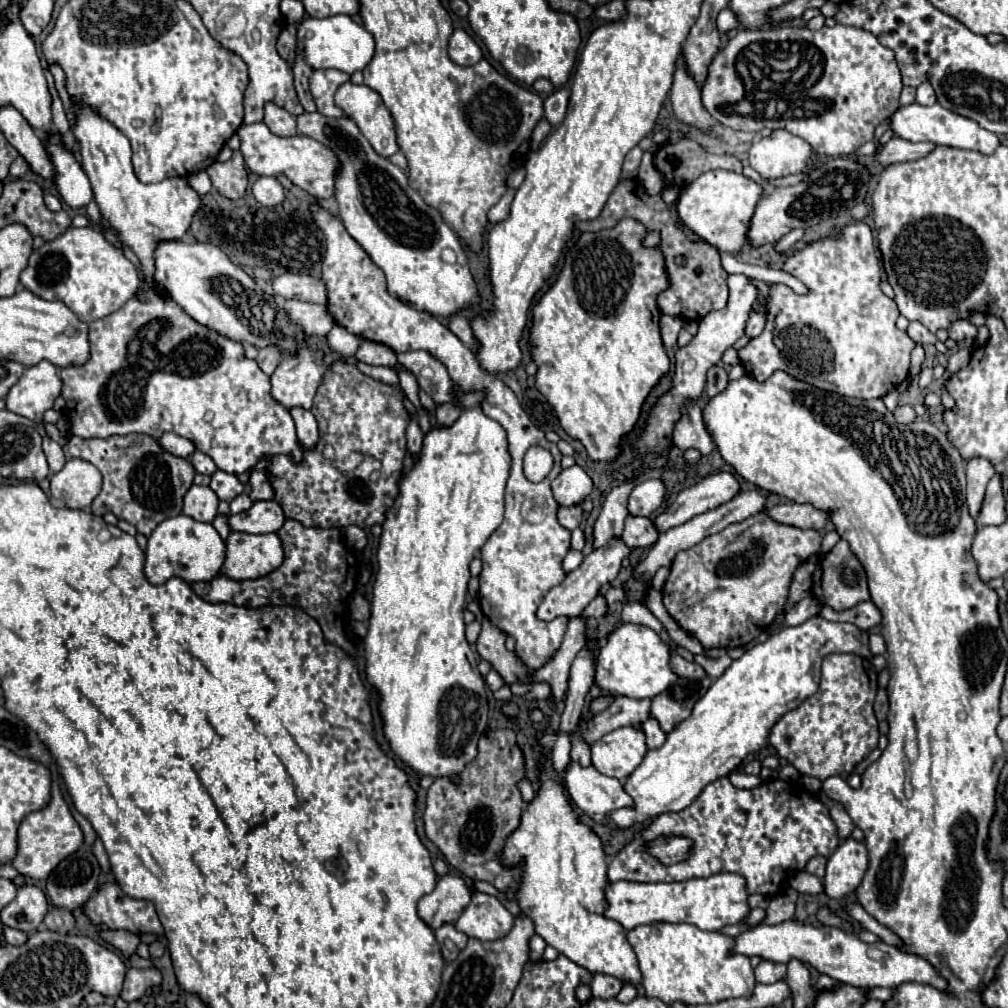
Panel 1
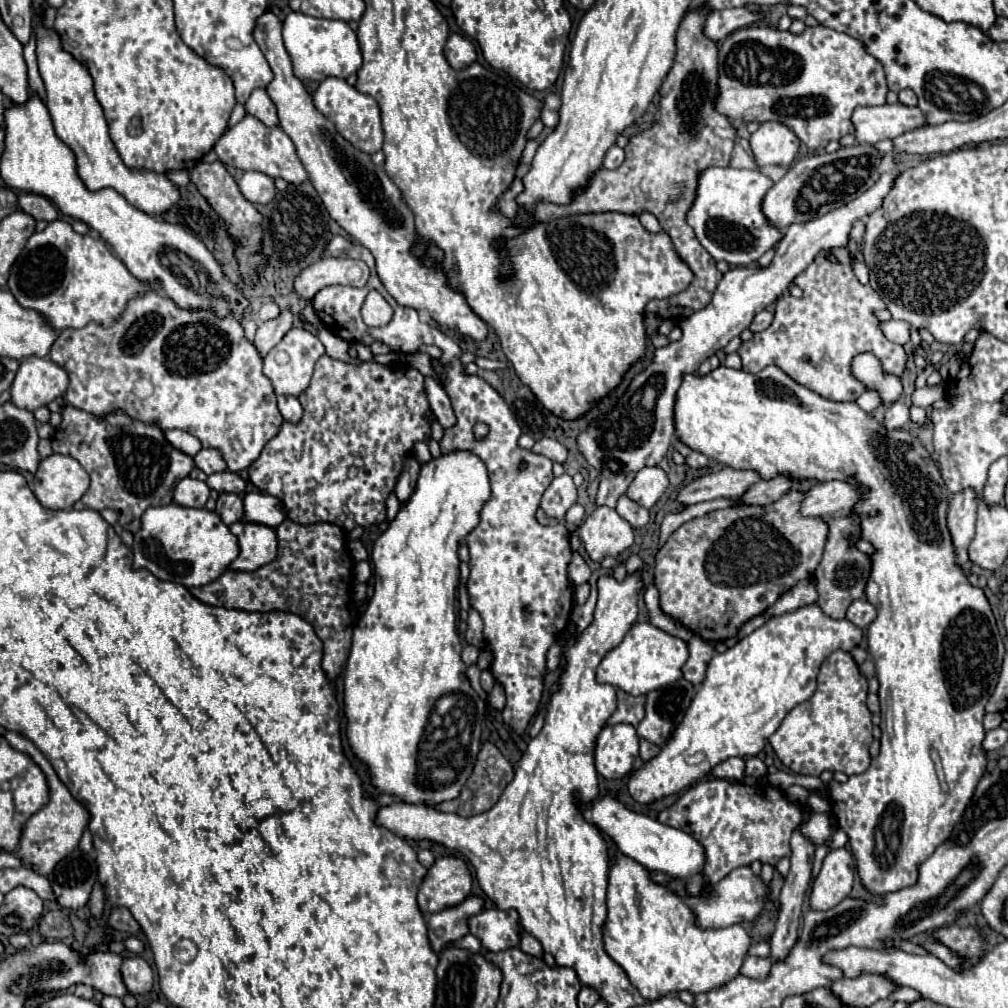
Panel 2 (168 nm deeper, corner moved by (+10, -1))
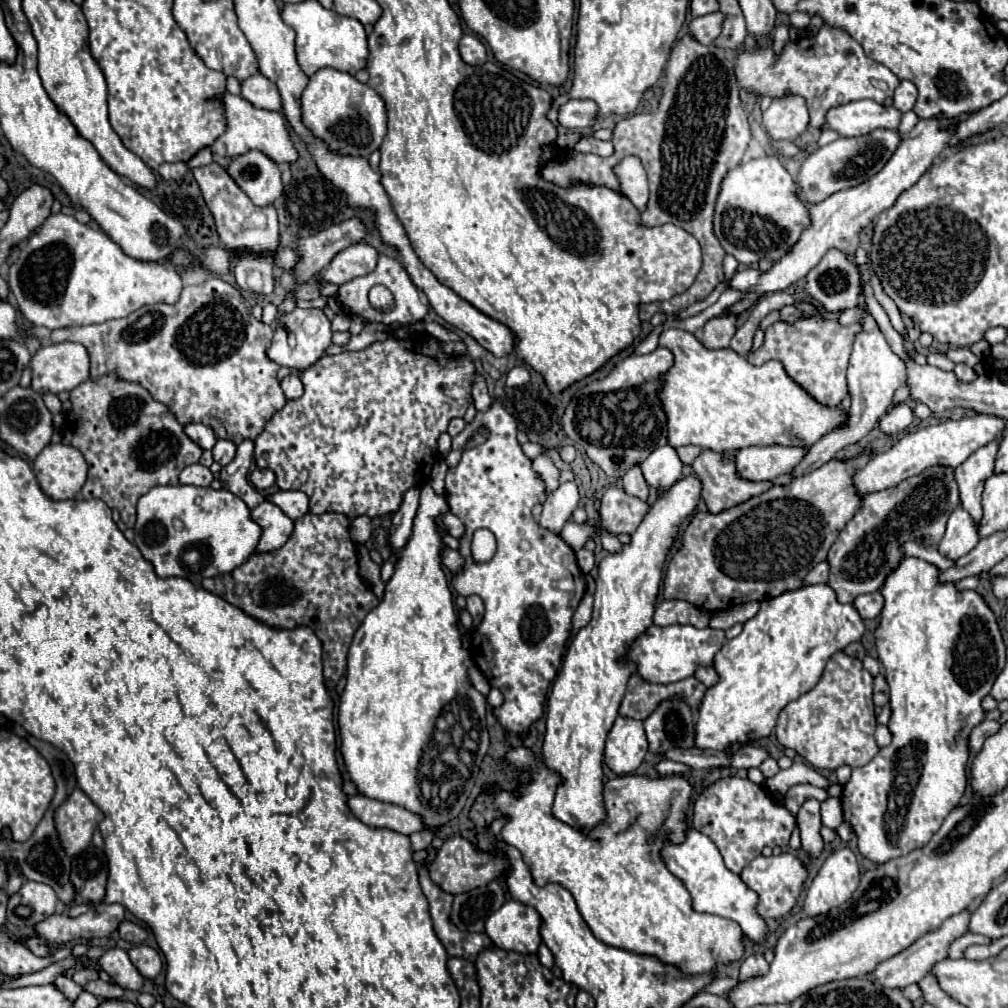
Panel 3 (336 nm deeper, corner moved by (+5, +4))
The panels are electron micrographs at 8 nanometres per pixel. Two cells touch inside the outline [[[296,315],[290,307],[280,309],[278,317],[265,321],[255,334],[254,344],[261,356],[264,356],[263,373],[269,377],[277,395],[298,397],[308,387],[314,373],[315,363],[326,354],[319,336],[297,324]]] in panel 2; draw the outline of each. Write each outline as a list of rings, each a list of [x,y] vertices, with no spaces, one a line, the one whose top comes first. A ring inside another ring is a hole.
[[[286,307],[286,309],[280,309],[275,319],[260,324],[255,334],[254,344],[258,347],[261,356],[267,355],[267,352],[280,343],[287,331],[297,323],[296,315],[292,313],[290,307]]]
[[[297,324],[291,327],[281,342],[264,356],[263,373],[271,380],[275,394],[298,397],[307,389],[314,373],[315,363],[323,354],[326,354],[326,349],[319,336]]]

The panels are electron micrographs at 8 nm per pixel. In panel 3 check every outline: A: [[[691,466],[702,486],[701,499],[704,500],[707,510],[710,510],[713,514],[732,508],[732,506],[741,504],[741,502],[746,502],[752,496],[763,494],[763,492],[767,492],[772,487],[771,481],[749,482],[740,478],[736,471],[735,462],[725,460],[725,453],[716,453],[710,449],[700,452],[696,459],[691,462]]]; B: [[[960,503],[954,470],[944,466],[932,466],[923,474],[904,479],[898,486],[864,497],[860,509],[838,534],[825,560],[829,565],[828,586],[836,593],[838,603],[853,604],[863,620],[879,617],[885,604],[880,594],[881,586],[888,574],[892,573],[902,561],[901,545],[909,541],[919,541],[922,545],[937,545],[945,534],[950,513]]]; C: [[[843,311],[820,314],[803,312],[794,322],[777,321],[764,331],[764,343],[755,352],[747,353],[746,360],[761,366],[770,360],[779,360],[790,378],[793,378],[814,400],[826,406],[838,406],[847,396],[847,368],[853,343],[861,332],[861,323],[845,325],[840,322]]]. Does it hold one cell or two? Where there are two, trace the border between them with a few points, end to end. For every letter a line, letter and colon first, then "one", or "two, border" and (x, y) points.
A: one
B: two, border (879, 591), (861, 593), (853, 600), (853, 603)
C: one

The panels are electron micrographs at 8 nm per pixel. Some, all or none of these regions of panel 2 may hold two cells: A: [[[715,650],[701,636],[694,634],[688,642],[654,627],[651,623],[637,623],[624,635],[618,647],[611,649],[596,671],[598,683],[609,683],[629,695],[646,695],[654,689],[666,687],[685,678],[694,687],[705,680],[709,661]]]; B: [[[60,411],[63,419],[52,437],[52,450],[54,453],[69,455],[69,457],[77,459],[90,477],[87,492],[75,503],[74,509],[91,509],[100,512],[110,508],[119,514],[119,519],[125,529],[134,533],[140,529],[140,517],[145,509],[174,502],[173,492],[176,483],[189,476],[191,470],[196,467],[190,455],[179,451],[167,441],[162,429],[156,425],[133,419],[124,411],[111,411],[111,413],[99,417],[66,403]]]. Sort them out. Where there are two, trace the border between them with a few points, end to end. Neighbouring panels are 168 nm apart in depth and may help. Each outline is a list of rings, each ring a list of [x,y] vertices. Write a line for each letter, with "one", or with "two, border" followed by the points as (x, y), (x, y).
A: two, border (688, 642), (688, 656), (681, 667), (683, 677)
B: one

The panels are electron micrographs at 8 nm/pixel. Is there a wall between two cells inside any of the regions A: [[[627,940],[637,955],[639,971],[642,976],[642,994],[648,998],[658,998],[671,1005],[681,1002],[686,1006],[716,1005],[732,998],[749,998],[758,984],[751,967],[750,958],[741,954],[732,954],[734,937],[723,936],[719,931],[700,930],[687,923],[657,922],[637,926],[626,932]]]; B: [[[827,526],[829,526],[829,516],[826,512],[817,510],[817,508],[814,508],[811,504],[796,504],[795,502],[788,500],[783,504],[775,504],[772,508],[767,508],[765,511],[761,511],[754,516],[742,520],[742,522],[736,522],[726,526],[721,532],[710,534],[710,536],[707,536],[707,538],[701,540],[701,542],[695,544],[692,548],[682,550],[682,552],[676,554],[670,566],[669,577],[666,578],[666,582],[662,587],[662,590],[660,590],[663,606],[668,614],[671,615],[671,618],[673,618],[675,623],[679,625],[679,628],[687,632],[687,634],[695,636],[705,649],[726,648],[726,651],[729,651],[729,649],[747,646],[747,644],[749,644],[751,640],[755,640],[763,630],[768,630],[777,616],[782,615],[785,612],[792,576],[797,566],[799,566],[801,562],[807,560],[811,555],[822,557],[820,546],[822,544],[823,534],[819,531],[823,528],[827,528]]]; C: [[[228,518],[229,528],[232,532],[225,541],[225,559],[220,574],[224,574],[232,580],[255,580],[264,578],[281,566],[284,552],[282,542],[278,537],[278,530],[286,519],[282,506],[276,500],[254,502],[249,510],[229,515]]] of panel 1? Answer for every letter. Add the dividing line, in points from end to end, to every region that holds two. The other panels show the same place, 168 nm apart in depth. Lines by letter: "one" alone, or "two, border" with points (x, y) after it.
A: one
B: two, border (763, 511), (778, 523), (812, 528), (818, 531)
C: two, border (232, 532), (255, 533), (277, 533)

